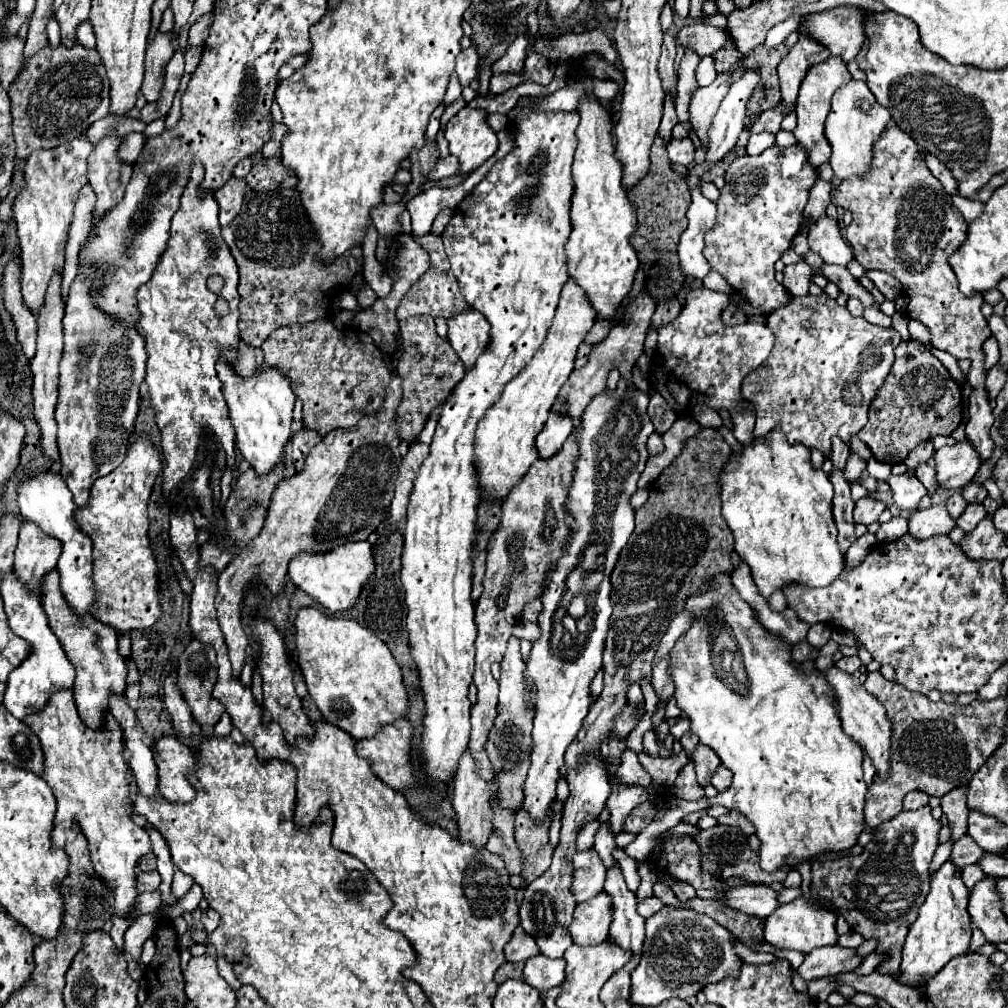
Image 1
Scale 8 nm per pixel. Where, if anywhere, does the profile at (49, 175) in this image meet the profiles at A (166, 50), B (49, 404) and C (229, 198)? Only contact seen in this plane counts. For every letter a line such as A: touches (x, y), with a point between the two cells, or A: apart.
A: apart
B: touches (46, 291)
C: apart

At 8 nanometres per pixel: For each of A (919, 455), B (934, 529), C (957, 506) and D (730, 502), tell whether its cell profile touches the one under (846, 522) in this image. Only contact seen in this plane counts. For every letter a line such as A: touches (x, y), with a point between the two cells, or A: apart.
A: apart
B: apart
C: apart
D: touches (833, 515)

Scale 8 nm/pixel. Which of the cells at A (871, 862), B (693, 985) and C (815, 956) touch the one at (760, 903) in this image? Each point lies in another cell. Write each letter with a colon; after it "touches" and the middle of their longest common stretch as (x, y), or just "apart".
A: apart
B: apart
C: apart

